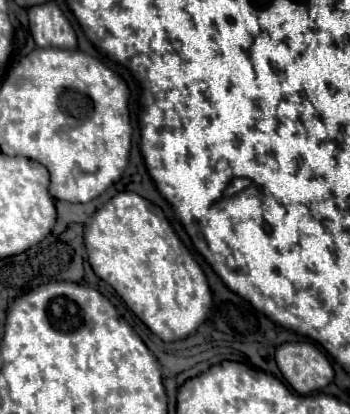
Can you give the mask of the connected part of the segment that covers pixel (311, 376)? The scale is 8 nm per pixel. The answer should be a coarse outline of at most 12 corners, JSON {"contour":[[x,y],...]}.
{"contour":[[309,342],[281,344],[275,362],[299,394],[333,382],[325,354]]}

